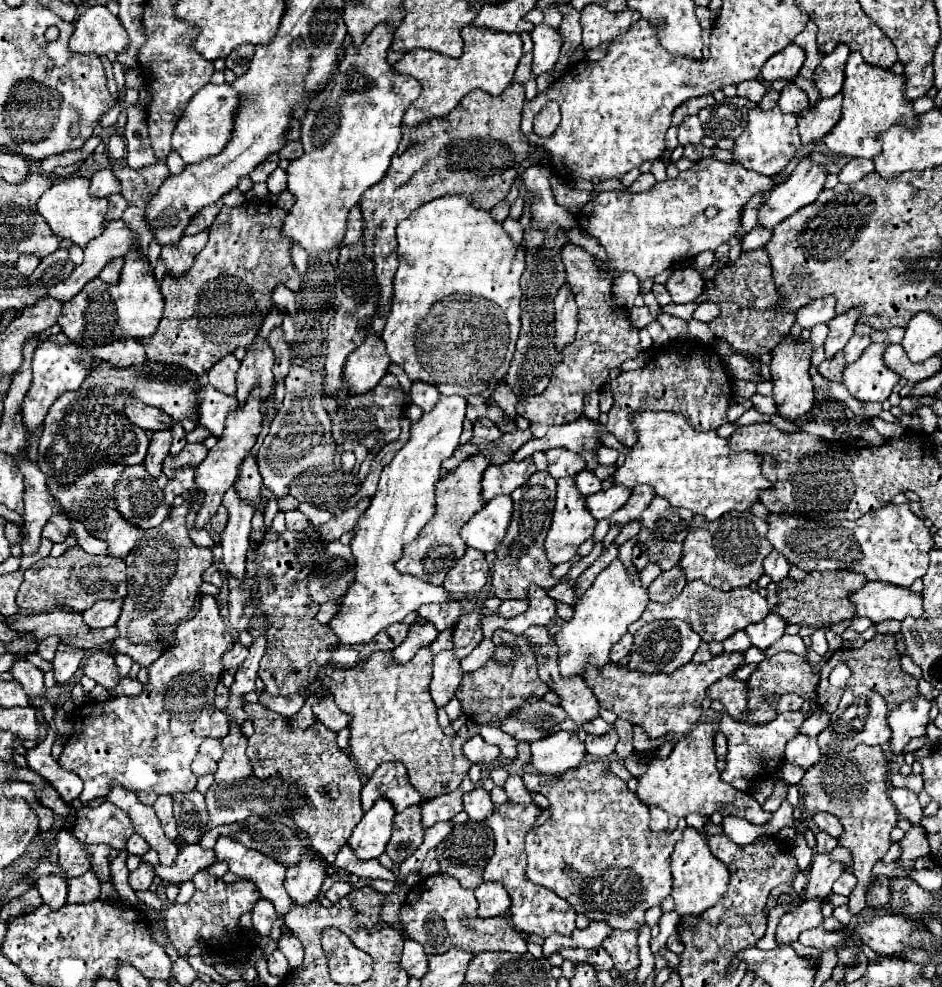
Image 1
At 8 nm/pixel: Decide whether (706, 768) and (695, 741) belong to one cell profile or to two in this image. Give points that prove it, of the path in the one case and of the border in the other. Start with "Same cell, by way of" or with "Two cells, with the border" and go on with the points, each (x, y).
Same cell, by way of (702, 752)

